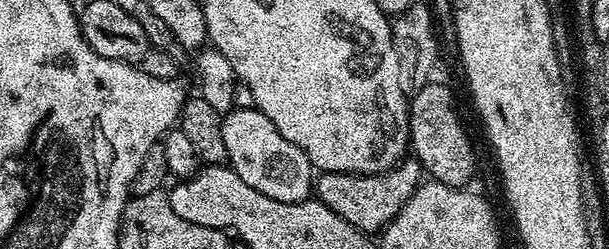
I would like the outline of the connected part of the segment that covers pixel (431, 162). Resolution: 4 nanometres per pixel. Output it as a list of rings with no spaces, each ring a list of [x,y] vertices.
[[[428,82],[409,100],[409,143],[412,155],[438,184],[465,188],[473,176],[473,144],[457,117],[453,92],[445,84]]]

